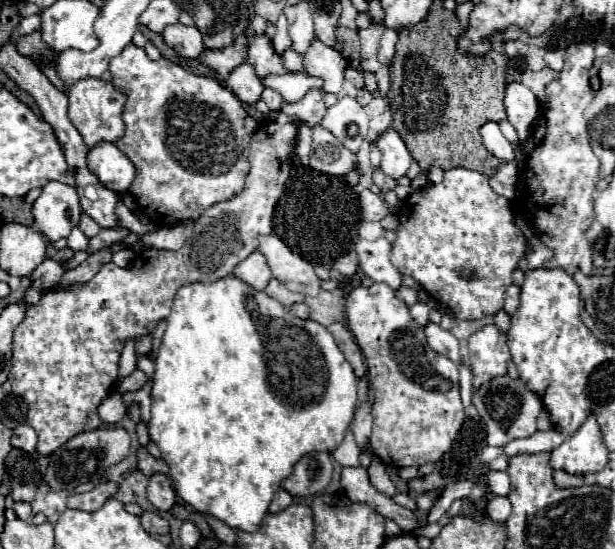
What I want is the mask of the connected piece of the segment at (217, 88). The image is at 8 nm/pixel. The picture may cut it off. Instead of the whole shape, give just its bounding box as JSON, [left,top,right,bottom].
[109,43,251,227]

